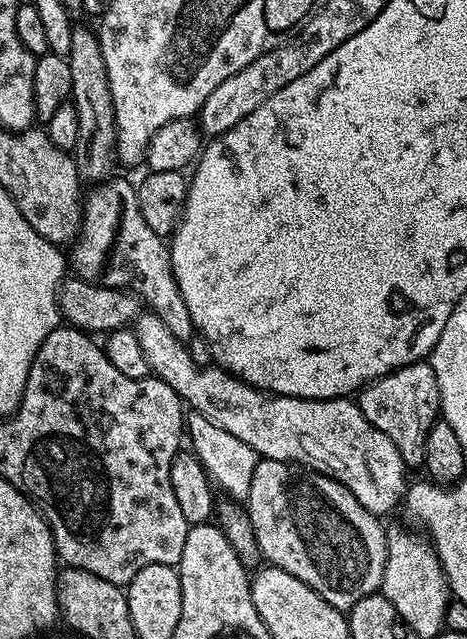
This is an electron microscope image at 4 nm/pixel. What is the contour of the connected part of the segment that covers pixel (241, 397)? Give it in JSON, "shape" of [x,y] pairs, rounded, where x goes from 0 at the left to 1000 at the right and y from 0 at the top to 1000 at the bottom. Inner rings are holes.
{"shape":[[[319,487],[298,488],[283,513],[308,562],[317,562],[323,585],[360,599],[409,642],[480,668],[488,681],[505,681],[505,687],[531,693],[555,717],[600,718],[692,740],[745,762],[771,793],[803,806],[835,803],[863,789],[874,729],[857,706],[848,706],[848,693],[822,674],[805,674],[756,626],[602,621],[595,615],[557,612],[456,570],[430,573],[407,560],[407,548],[392,534],[377,531],[355,507]]]}

